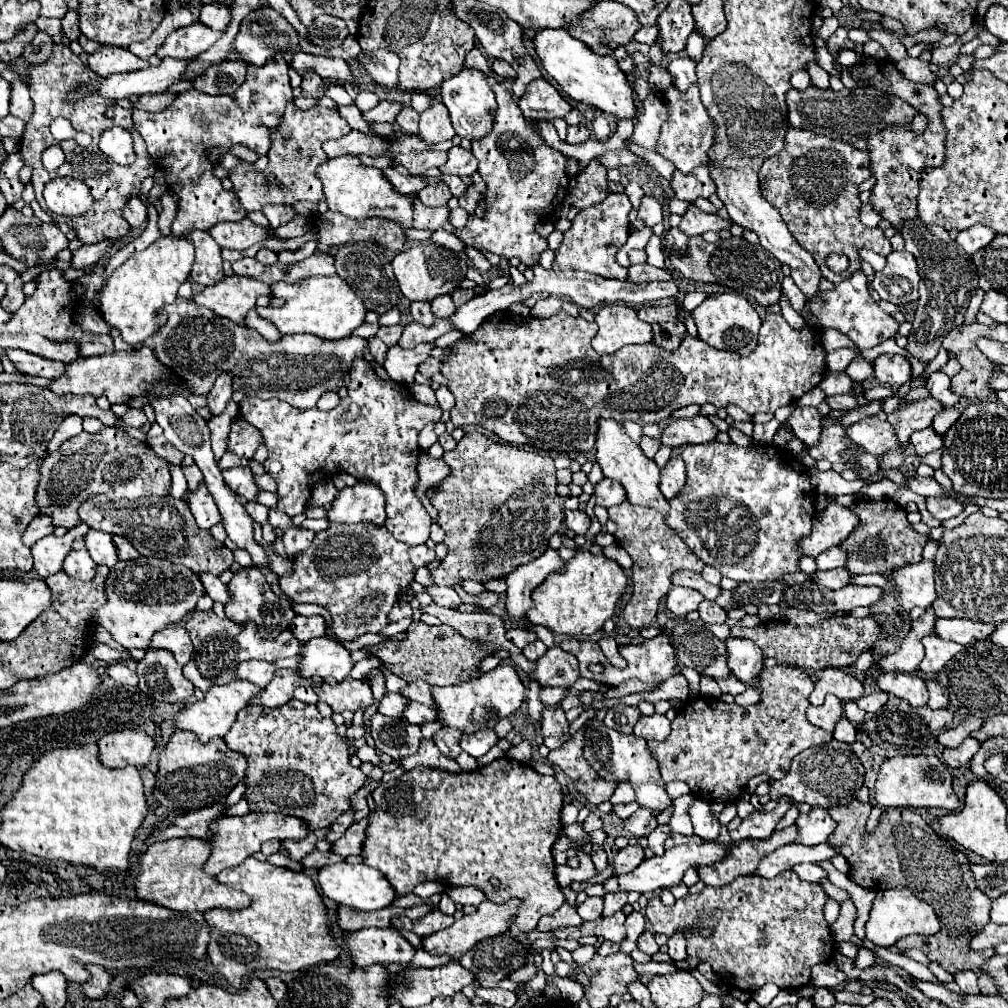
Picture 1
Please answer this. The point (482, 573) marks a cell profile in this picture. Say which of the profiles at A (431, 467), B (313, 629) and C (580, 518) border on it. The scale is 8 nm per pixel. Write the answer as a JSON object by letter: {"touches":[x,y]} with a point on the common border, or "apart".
{"A":{"touches":[448,469]},"B":"apart","C":{"touches":[563,518]}}

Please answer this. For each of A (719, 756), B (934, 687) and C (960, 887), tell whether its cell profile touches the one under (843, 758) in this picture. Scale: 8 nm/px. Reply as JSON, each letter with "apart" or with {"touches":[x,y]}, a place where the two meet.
{"A":{"touches":[797,755]},"B":"apart","C":{"touches":[840,804]}}

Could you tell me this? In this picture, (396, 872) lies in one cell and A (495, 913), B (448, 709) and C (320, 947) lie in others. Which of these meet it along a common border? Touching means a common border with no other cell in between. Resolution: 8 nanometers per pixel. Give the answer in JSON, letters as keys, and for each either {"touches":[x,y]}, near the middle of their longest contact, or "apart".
{"A":{"touches":[504,903]},"B":"apart","C":"apart"}

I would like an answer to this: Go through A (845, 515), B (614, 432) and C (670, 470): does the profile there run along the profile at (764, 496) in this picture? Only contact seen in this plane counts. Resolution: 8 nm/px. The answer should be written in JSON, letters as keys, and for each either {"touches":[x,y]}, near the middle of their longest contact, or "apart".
{"A":{"touches":[806,535]},"B":{"touches":[668,508]},"C":{"touches":[685,478]}}

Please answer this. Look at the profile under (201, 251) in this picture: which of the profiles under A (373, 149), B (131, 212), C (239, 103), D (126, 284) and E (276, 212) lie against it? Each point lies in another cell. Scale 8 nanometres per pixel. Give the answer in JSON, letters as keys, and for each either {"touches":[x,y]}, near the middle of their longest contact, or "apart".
{"A":"apart","B":"apart","C":{"touches":[195,230]},"D":{"touches":[194,254]},"E":"apart"}

